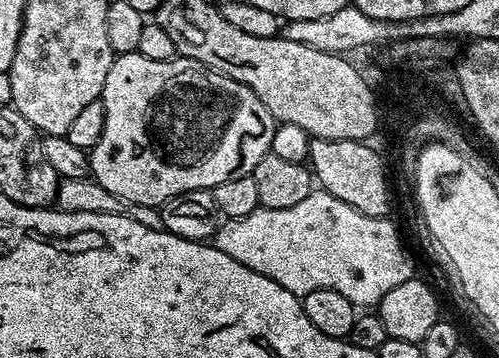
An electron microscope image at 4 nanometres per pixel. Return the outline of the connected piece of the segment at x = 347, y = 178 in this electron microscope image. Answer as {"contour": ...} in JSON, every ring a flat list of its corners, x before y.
{"contour":[[321,141,311,142,309,158,313,177,321,184,322,192,332,193,337,199,349,203,357,211,370,217,387,217,391,209,391,189,387,186,387,169,375,149,362,141]]}

